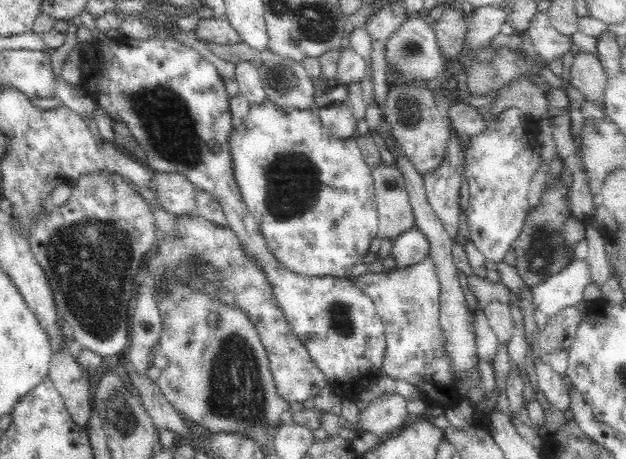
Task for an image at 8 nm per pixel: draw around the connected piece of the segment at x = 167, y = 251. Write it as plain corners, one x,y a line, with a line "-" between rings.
197,211
185,212
175,214
172,226
158,237
159,243
145,265
156,300
169,295
178,285
194,295
214,299
223,307
243,311
262,341
274,394
287,404
313,399
327,385
325,376
308,356
277,304
267,270
259,264
261,258
251,254
230,227
207,221

